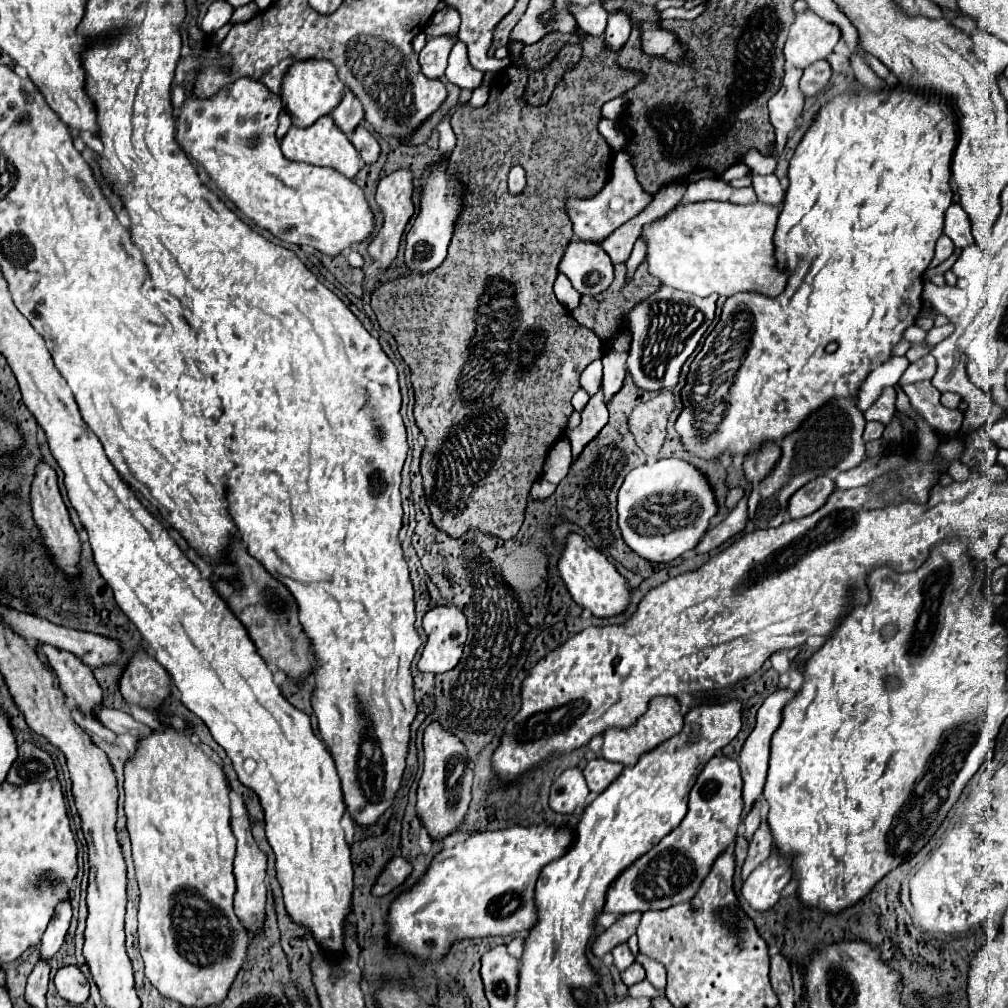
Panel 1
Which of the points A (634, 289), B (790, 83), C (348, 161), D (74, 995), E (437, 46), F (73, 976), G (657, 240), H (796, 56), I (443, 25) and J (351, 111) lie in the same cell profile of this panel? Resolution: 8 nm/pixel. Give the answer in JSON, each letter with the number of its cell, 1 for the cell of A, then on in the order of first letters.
{"A":1,"B":2,"C":3,"D":4,"E":5,"F":4,"G":6,"H":7,"I":8,"J":9}

